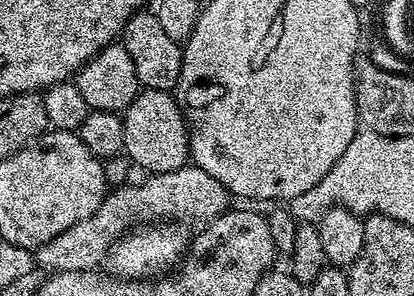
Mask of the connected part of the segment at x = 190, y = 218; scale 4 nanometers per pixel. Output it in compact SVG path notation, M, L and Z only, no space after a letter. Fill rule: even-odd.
M186 165L171 173L149 175L142 183L137 182L112 188L99 205L99 209L91 213L91 217L75 221L71 229L63 229L59 237L51 237L47 245L36 248L36 266L46 273L95 271L108 260L109 251L124 235L142 225L157 225L162 221L176 225L204 225L210 219L217 219L231 207L229 190L219 185L219 181L211 177L211 173L199 169L196 165Z

